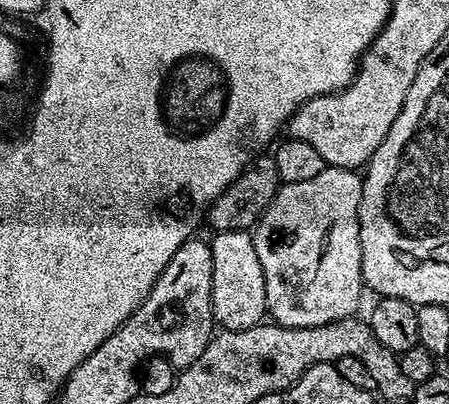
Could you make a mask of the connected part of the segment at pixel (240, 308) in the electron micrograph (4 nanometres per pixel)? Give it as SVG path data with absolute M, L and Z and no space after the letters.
M220 230L214 235L215 239L210 239L211 255L213 256L213 288L211 289L211 303L213 304L213 316L216 323L224 330L244 330L260 325L268 317L267 297L265 296L265 272L261 272L261 260L257 260L257 248L255 239L245 230Z

